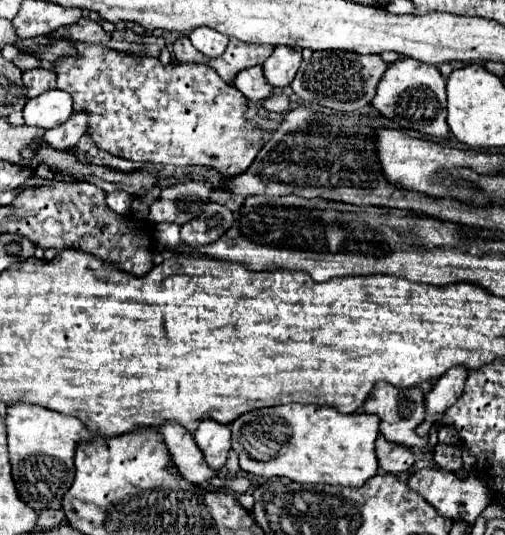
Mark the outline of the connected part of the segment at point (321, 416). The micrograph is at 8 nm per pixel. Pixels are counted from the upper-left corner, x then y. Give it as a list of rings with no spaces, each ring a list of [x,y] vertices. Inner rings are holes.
[[[291,403],[245,413],[229,429],[241,471],[265,479],[287,477],[299,483],[361,487],[379,471],[375,457],[375,439],[379,435],[377,415],[341,415],[333,407]],[[245,445],[249,451],[245,451]]]

